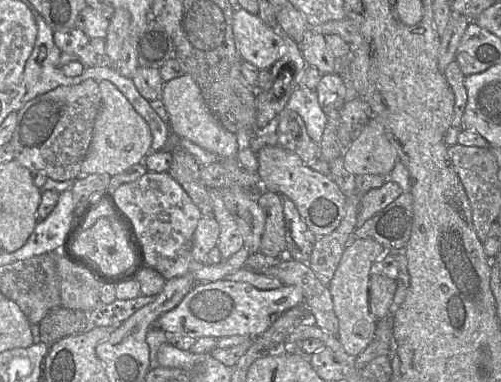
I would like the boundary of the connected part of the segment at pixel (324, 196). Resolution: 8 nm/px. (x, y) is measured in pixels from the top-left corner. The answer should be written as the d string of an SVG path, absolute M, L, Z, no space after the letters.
M279 145L264 146L257 153L258 176L262 190L291 199L308 228L317 237L333 232L345 214L345 197L329 175L312 170L294 153Z

